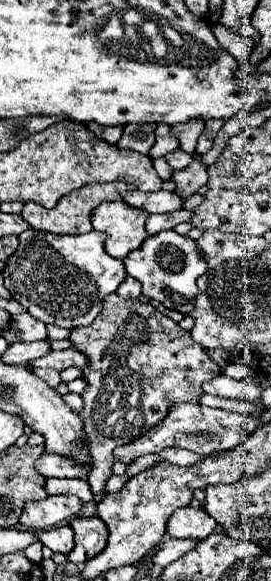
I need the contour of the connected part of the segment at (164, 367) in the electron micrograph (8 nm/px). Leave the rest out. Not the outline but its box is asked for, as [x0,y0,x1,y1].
[67,293,219,497]

